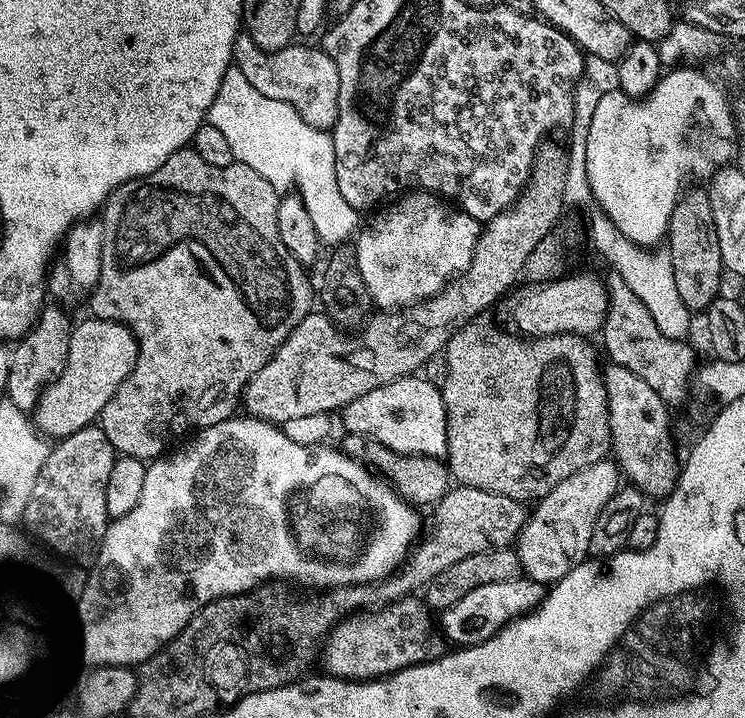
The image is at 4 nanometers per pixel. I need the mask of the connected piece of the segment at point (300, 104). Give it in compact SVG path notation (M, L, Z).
M244 34L236 42L234 64L259 92L294 106L296 113L310 127L332 130L340 114L340 74L335 59L324 52L296 47L263 52L251 36Z

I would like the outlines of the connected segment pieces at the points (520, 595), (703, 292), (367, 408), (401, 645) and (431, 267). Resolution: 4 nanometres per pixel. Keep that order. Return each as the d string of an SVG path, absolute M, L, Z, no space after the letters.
M517 578L506 582L492 582L480 586L478 590L459 600L453 608L443 609L444 630L460 646L481 644L507 628L510 622L527 617L533 610L540 608L545 599L545 585L539 584L537 580Z
M700 194L700 196L681 195L676 201L672 217L666 223L668 225L670 258L673 260L674 281L678 293L692 314L703 313L721 291L720 247L718 246L718 234L714 226L710 198L706 194Z
M400 376L354 398L343 406L342 414L346 431L376 440L391 451L409 456L448 455L448 429L439 396L428 385L417 383L415 377Z
M401 598L385 603L375 610L364 610L341 619L322 644L324 664L328 667L327 675L340 681L376 682L381 678L395 677L413 666L425 663L429 659L428 639L432 636L432 620L428 617L429 609L412 599Z
M404 194L400 198L400 204L394 205L392 212L378 213L369 228L359 229L360 246L356 250L362 278L371 282L372 292L377 292L380 300L390 302L397 298L420 296L421 290L436 288L436 284L455 277L456 268L463 269L469 261L474 238L482 229L481 221L473 220L470 214L457 210L451 203L442 202L441 197L435 194Z

